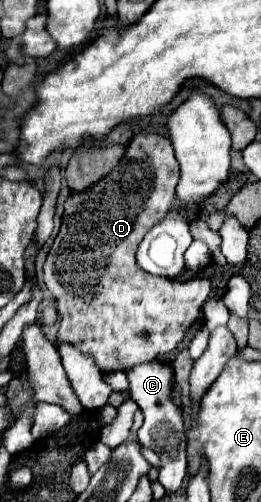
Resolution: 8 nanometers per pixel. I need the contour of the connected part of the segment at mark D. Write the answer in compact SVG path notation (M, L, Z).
M139 133L129 143L123 161L107 177L83 193L73 193L65 203L63 225L45 259L43 279L47 289L55 295L61 313L57 339L73 343L83 353L91 353L101 371L125 371L125 367L135 363L171 353L199 317L199 311L212 291L209 278L196 277L179 282L143 273L135 267L135 249L145 233L169 213L177 181L179 165L171 141L163 135Z

